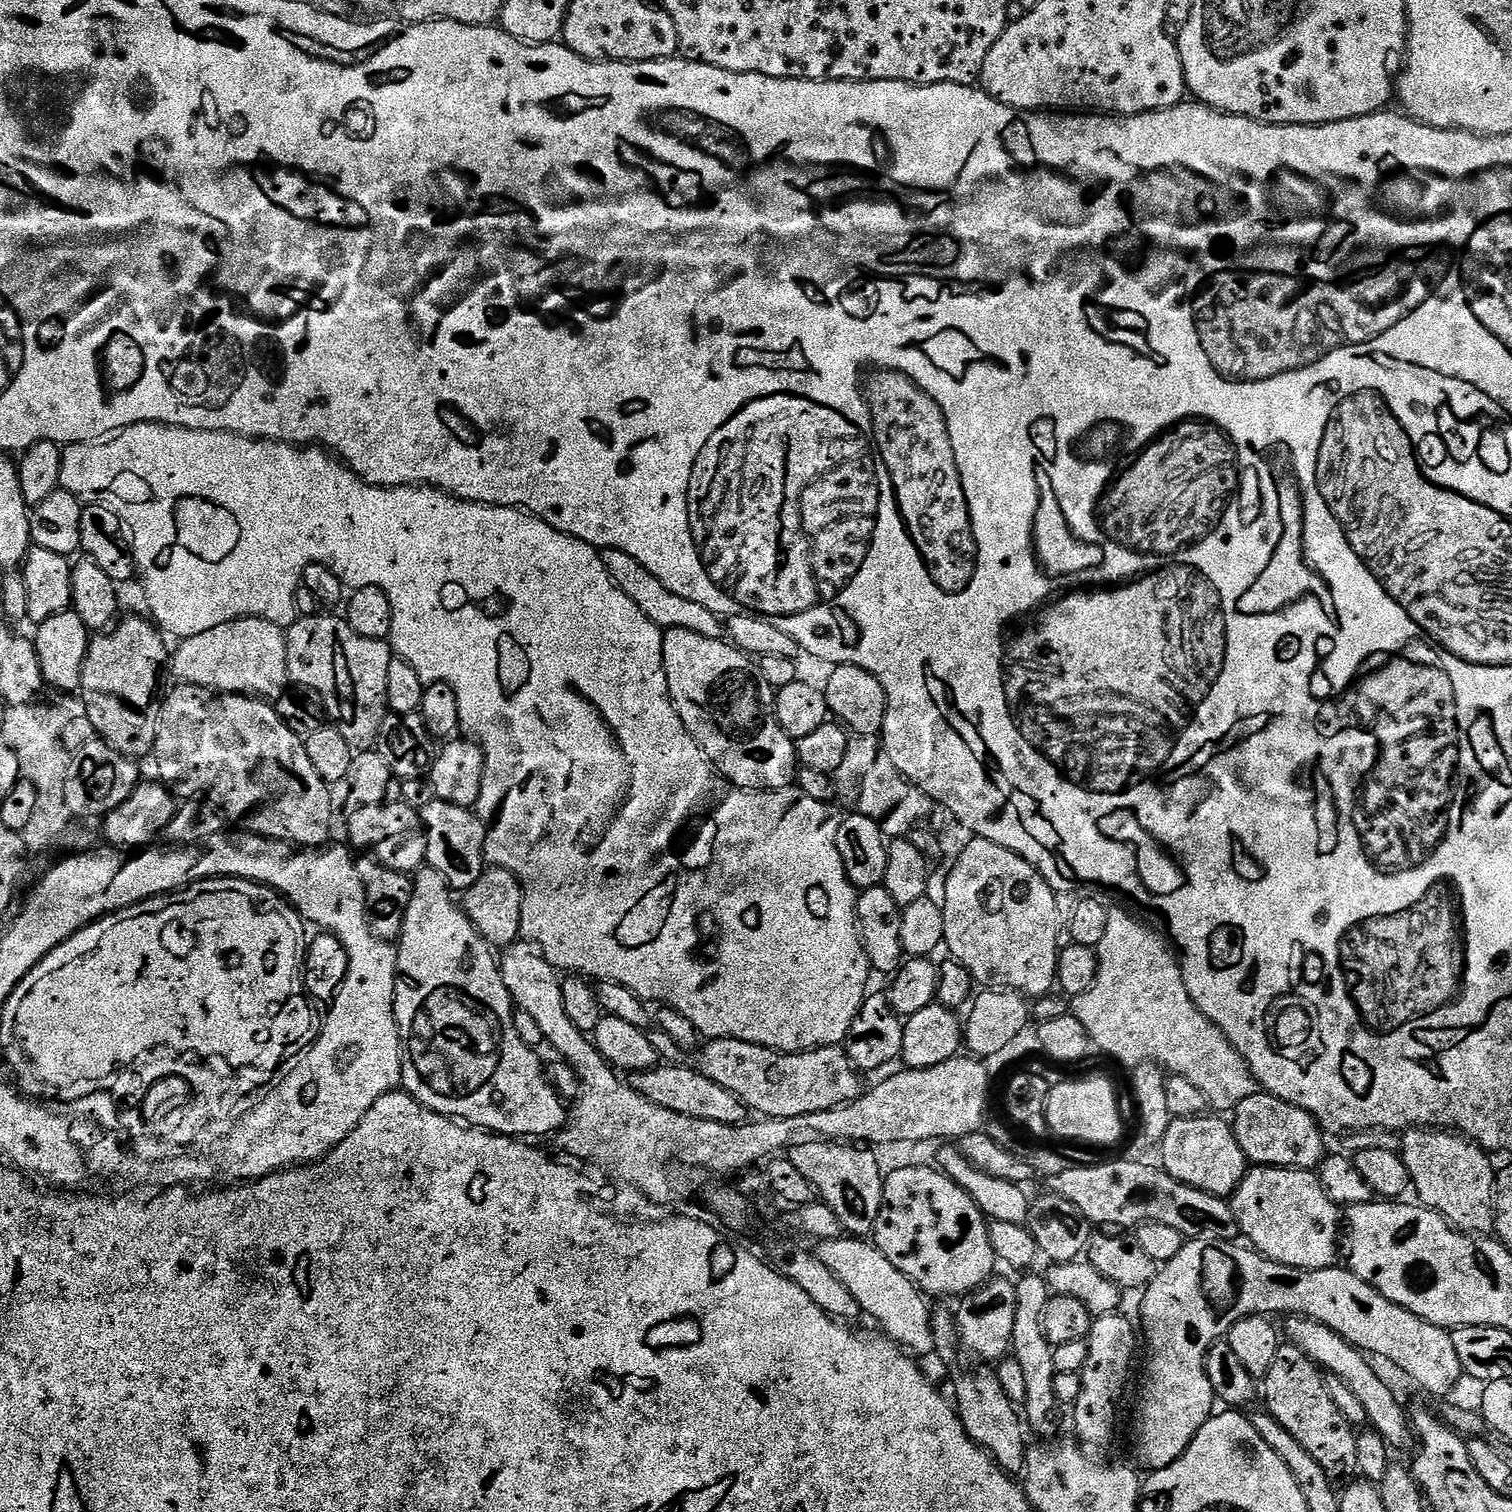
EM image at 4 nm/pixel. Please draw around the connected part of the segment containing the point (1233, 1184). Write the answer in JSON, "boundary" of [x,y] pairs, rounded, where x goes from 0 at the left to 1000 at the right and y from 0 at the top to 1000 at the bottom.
{"boundary":[[[807,737],[775,740],[770,753],[767,755],[766,759],[768,767],[767,769],[770,774],[779,782],[801,791],[814,792],[827,774],[827,769],[821,758],[819,758],[819,753],[815,747],[814,743]]]}

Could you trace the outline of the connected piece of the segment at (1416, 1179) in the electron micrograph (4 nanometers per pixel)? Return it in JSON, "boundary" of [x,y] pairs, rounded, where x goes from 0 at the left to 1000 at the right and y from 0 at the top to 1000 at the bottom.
{"boundary":[[[934,745],[928,749],[929,759],[927,764],[929,771],[931,774],[933,785],[937,786],[936,793],[941,798],[948,799],[952,804],[955,805],[958,810],[965,814],[974,817],[984,817],[989,811],[989,776],[990,773],[987,772],[987,765],[982,762],[978,757],[960,748],[948,747],[944,745]]]}

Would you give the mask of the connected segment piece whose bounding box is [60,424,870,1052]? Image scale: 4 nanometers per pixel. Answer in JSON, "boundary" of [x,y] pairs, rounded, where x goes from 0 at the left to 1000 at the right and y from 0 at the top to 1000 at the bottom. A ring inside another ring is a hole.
{"boundary":[[[89,280],[85,283],[81,283],[76,288],[69,290],[68,292],[44,294],[41,298],[40,323],[52,329],[54,334],[64,333],[65,335],[70,335],[70,337],[75,337],[75,340],[78,340],[80,347],[81,347],[86,355],[86,362],[87,368],[90,370],[91,384],[95,386],[95,397],[98,399],[99,403],[101,404],[99,405],[100,409],[109,419],[114,418],[116,422],[136,419],[136,417],[142,417],[142,414],[147,414],[149,411],[155,411],[155,410],[162,410],[164,407],[167,407],[171,410],[181,409],[180,399],[182,398],[183,394],[188,391],[190,391],[190,393],[195,392],[196,390],[199,388],[202,374],[206,373],[216,374],[228,386],[228,390],[249,389],[253,390],[255,393],[255,396],[258,396],[258,401],[261,403],[261,411],[257,420],[257,423],[260,429],[263,430],[264,433],[269,435],[271,439],[274,439],[275,444],[280,446],[281,450],[296,451],[298,456],[300,456],[300,459],[303,459],[303,472],[304,473],[305,482],[310,487],[316,488],[317,495],[320,497],[320,514],[319,515],[319,525],[316,528],[314,536],[318,542],[323,544],[320,568],[325,573],[337,575],[341,579],[342,582],[344,583],[344,587],[347,589],[344,618],[357,626],[358,631],[361,634],[361,636],[364,636],[364,639],[366,639],[373,644],[380,644],[391,647],[394,649],[403,648],[407,651],[411,651],[414,652],[414,655],[417,655],[427,663],[437,661],[436,663],[437,665],[443,666],[448,671],[451,671],[451,673],[456,673],[456,676],[459,676],[459,679],[463,682],[464,686],[468,688],[496,689],[501,692],[511,693],[513,696],[535,696],[539,693],[552,693],[558,691],[560,688],[561,683],[563,682],[565,673],[569,670],[569,667],[571,664],[571,659],[575,658],[575,656],[575,653],[574,653],[575,638],[571,624],[569,622],[569,614],[566,610],[567,588],[562,583],[562,581],[560,578],[560,573],[557,570],[557,565],[554,565],[554,549],[557,542],[556,538],[553,538],[550,535],[551,532],[548,530],[541,530],[541,528],[536,528],[536,525],[531,524],[528,520],[515,521],[513,524],[499,524],[497,521],[486,521],[479,513],[477,513],[474,511],[472,506],[469,504],[468,499],[462,493],[462,491],[459,491],[456,483],[454,483],[454,480],[443,462],[443,454],[440,451],[440,443],[438,435],[439,418],[435,413],[430,411],[430,409],[427,409],[427,406],[425,406],[425,403],[422,403],[422,400],[417,396],[414,396],[414,393],[411,393],[411,390],[409,390],[409,388],[403,382],[403,380],[401,377],[399,367],[392,360],[388,360],[377,353],[366,351],[366,348],[364,348],[360,344],[356,344],[351,339],[347,339],[343,336],[330,336],[329,333],[314,333],[310,331],[304,331],[302,328],[298,328],[295,325],[292,325],[290,323],[282,321],[251,323],[250,321],[243,320],[238,315],[235,315],[229,307],[223,304],[220,300],[211,295],[200,296],[194,294],[185,294],[183,291],[167,291],[166,288],[158,288],[154,286],[126,284],[125,283],[118,283],[112,280]]]}

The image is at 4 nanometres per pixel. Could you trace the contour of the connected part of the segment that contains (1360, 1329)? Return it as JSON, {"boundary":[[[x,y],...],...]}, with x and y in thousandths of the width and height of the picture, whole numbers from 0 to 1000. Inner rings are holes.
{"boundary":[[[786,820],[784,821],[782,824],[782,827],[780,827],[774,835],[769,836],[767,841],[765,841],[765,845],[761,847],[759,852],[756,853],[755,857],[757,857],[757,860],[754,862],[754,873],[757,875],[757,881],[755,878],[756,888],[757,886],[759,888],[759,905],[757,907],[757,916],[754,918],[754,927],[751,929],[751,963],[754,965],[755,970],[759,971],[759,972],[761,972],[762,974],[765,974],[769,971],[773,971],[773,970],[774,970],[774,968],[776,968],[784,959],[785,959],[787,956],[787,954],[790,954],[792,946],[795,946],[795,943],[803,935],[802,929],[804,929],[805,928],[805,925],[803,922],[803,919],[800,917],[800,911],[798,909],[799,894],[802,889],[809,887],[815,878],[821,872],[824,872],[825,870],[841,871],[842,870],[841,868],[850,868],[850,871],[852,872],[856,870],[864,870],[865,872],[870,873],[874,877],[882,880],[888,886],[893,887],[895,890],[901,893],[903,895],[907,896],[908,897],[913,897],[914,899],[919,899],[919,901],[921,901],[920,904],[928,907],[929,911],[931,911],[933,915],[935,913],[938,917],[942,918],[943,920],[948,921],[950,923],[955,923],[957,921],[962,920],[963,915],[964,915],[965,913],[967,913],[967,905],[964,901],[964,896],[962,893],[960,882],[958,879],[952,878],[950,876],[946,876],[940,872],[938,872],[933,866],[930,866],[927,864],[919,861],[915,856],[913,856],[913,854],[909,853],[903,848],[901,848],[901,845],[898,845],[889,837],[863,840],[861,839],[856,839],[856,837],[846,836],[842,833],[838,833],[836,831],[834,831],[833,828],[820,821],[804,820],[803,822],[799,823],[796,820]]]}

